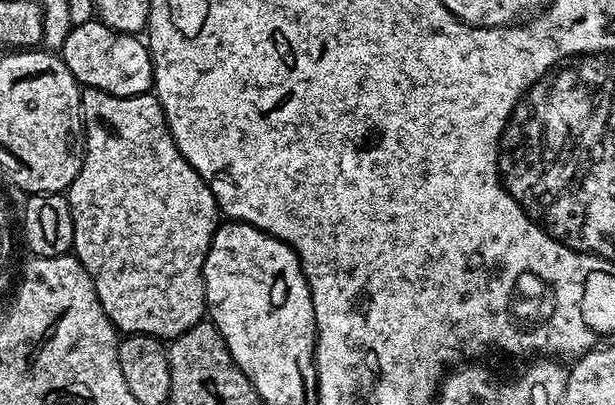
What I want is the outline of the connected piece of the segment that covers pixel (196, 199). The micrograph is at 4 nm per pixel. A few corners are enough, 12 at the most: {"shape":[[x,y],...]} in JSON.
{"shape":[[80,93],[72,252],[121,333],[205,319],[222,220],[155,94]]}

